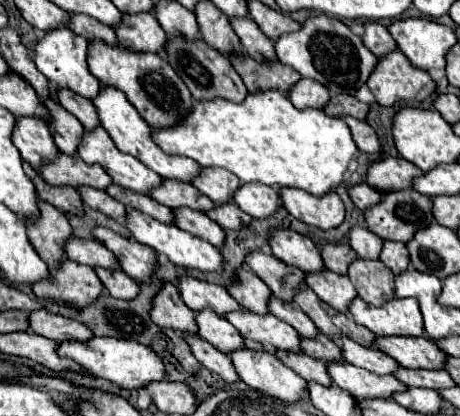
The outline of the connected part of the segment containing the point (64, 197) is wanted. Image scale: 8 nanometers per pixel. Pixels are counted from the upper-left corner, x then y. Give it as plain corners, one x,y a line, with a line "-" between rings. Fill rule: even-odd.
23,161
23,169
25,169
27,177
33,181
39,199
51,203
53,207
57,207
59,211
65,211
65,213
73,213
73,215
83,213
83,205
81,205
81,197
79,197
77,189
63,187
63,185
59,185
59,187
47,185
43,181
43,177
27,161

